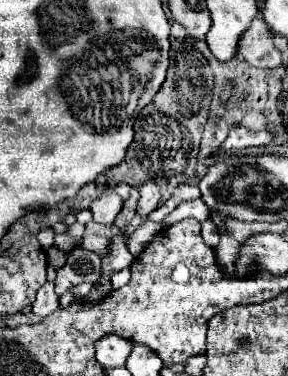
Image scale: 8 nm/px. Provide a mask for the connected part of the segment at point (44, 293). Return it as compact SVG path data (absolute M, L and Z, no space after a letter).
M45 283L37 291L37 299L31 305L31 313L43 319L43 317L51 315L55 309L59 309L59 297L53 291L53 283Z

